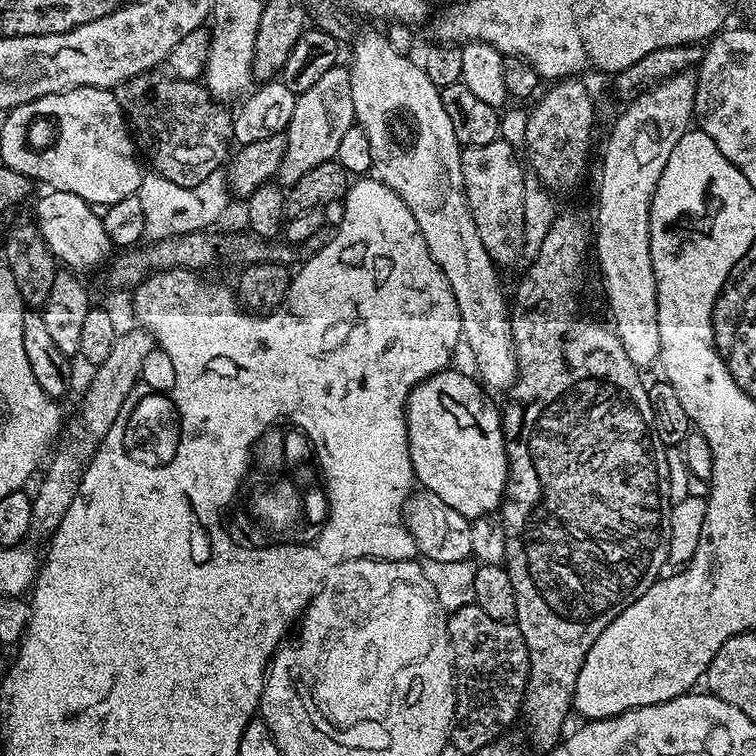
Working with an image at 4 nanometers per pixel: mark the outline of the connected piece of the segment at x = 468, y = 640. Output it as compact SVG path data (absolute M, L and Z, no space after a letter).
M474 602L462 605L448 616L448 643L456 686L456 713L452 719L450 744L460 752L474 754L482 750L482 746L493 743L503 728L511 726L516 711L521 711L524 690L528 687L528 647L515 623L490 618L490 614Z

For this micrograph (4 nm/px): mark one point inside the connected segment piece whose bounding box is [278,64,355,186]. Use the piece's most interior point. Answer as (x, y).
(324, 112)

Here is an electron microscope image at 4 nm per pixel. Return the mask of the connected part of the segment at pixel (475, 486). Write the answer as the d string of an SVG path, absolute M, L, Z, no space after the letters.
M452 371L435 372L430 378L414 385L412 393L408 395L406 421L412 475L423 491L433 492L435 496L442 498L442 502L457 517L479 518L495 513L495 508L501 507L500 498L503 499L506 494L510 457L504 439L505 425L500 424L498 409L488 409L481 385L475 379L472 381L470 377Z

